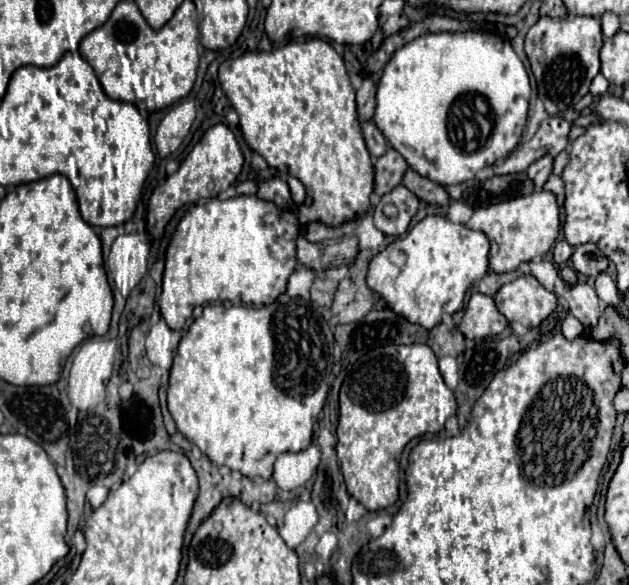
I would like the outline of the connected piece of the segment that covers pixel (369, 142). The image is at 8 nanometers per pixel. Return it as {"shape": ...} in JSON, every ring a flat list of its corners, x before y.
{"shape":[[369,122,369,124,361,124,361,128,363,128,363,138,365,138,365,146,367,146,367,150,369,150,369,154,371,154,371,158,379,158,379,156,383,156,385,154,385,138,383,138,383,134]]}

